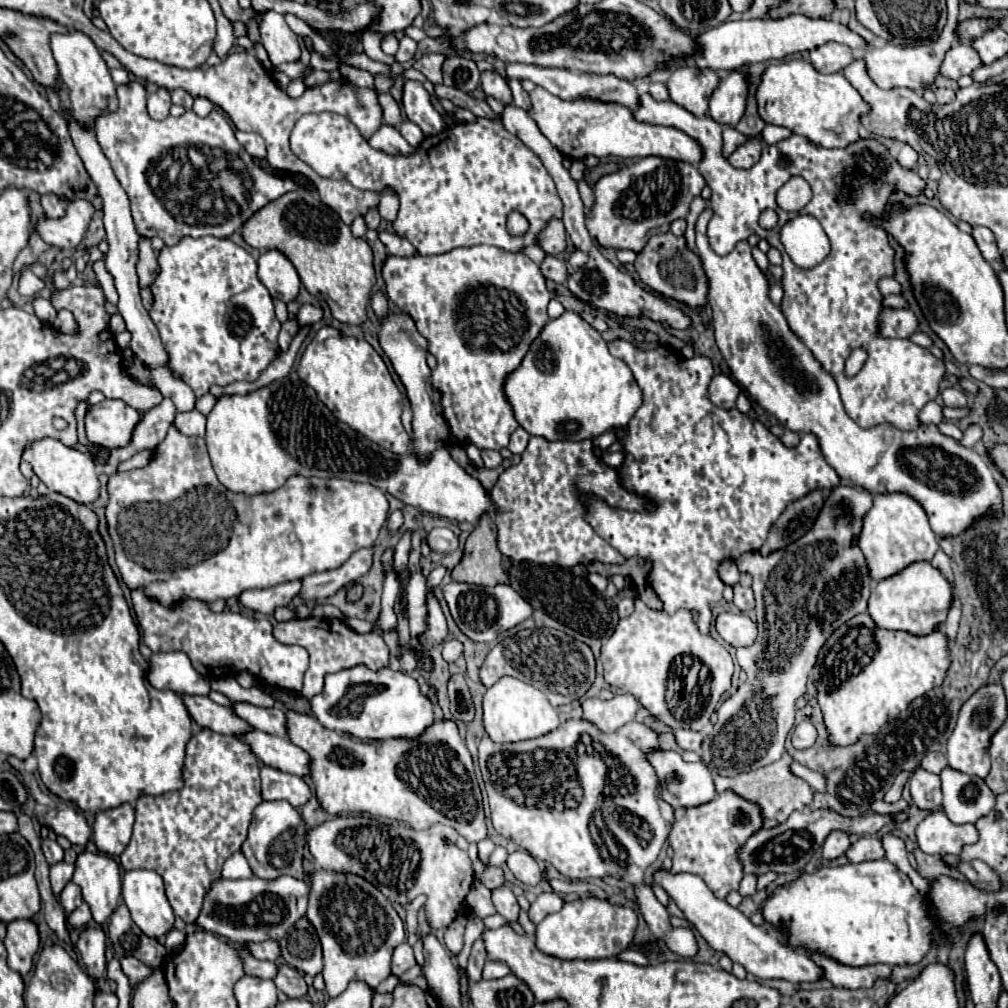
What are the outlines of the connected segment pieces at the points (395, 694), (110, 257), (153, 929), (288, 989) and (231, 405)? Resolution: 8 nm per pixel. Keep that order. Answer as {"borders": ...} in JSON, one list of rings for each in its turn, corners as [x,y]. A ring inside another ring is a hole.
{"borders":[[[[358,664],[326,674],[324,690],[310,698],[310,710],[324,728],[338,730],[360,740],[414,740],[436,722],[434,706],[430,698],[420,692],[420,684],[410,674],[388,666],[376,672],[364,664]]],[[[64,110],[64,114],[68,116],[68,130],[70,130],[70,136],[74,140],[74,146],[84,162],[84,168],[88,172],[88,176],[92,178],[92,182],[96,184],[98,188],[98,194],[102,196],[104,200],[104,226],[106,226],[106,234],[108,234],[108,244],[110,244],[110,250],[104,258],[106,262],[106,270],[112,274],[114,278],[114,284],[116,284],[116,290],[118,290],[118,312],[122,314],[124,322],[126,322],[126,330],[132,334],[132,340],[130,340],[130,348],[132,352],[150,368],[152,372],[152,380],[156,384],[156,388],[164,394],[164,396],[170,396],[178,408],[178,412],[188,412],[188,410],[194,410],[194,402],[196,402],[196,396],[192,392],[192,388],[170,376],[170,370],[166,368],[166,352],[162,348],[162,342],[160,342],[160,336],[158,336],[158,330],[152,322],[152,318],[148,316],[148,312],[144,310],[142,302],[140,302],[140,288],[138,288],[138,276],[134,272],[134,264],[138,260],[138,232],[134,230],[134,222],[132,222],[132,216],[130,216],[130,204],[128,204],[128,196],[126,192],[122,190],[122,186],[118,184],[118,178],[114,176],[114,170],[108,162],[108,158],[104,156],[98,140],[96,140],[96,134],[92,132],[92,126],[84,126],[80,124],[70,110]]],[[[130,870],[122,878],[122,898],[130,910],[132,920],[146,936],[164,936],[174,928],[174,912],[164,894],[162,876],[154,870]]],[[[282,964],[278,968],[278,976],[274,978],[274,984],[288,998],[304,998],[308,994],[308,984],[304,982],[304,976],[288,964]]],[[[280,378],[270,386],[264,386],[246,396],[220,396],[206,416],[206,444],[212,466],[216,470],[218,480],[232,492],[242,494],[258,494],[258,492],[274,492],[280,488],[290,476],[318,476],[318,478],[346,478],[352,482],[372,484],[394,498],[402,500],[408,506],[420,508],[434,516],[444,516],[456,522],[476,524],[480,516],[488,510],[494,510],[490,504],[488,492],[482,488],[478,480],[474,480],[462,466],[458,466],[446,448],[434,450],[426,460],[418,460],[416,454],[398,456],[376,442],[360,436],[350,426],[342,424],[316,396],[316,392],[298,378]]]]}

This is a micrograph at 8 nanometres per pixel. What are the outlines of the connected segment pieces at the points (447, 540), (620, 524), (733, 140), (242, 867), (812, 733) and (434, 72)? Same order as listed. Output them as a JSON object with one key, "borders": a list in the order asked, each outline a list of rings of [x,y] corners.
{"borders":[[[[432,528],[424,540],[430,546],[430,550],[440,554],[448,554],[458,548],[458,538],[450,528]]],[[[612,340],[608,348],[612,356],[628,364],[644,396],[644,404],[628,426],[616,428],[616,440],[622,444],[624,452],[618,478],[624,490],[654,502],[654,512],[618,510],[598,496],[586,496],[582,498],[586,508],[584,520],[622,556],[640,556],[652,564],[646,580],[662,600],[666,614],[674,614],[680,608],[698,612],[722,598],[718,576],[720,562],[738,560],[744,552],[758,550],[786,504],[806,496],[806,492],[814,488],[828,490],[838,486],[840,478],[820,454],[814,434],[802,434],[796,448],[786,448],[762,422],[738,410],[716,408],[708,398],[708,384],[714,376],[714,366],[708,356],[684,358],[668,346],[644,352],[626,340]]],[[[726,128],[724,130],[724,154],[728,156],[730,152],[734,152],[734,148],[742,144],[742,140],[746,140],[744,134],[740,134],[736,128]]],[[[234,852],[222,866],[222,876],[224,878],[250,878],[252,872],[250,872],[250,866],[246,864],[246,858],[242,856],[242,852]]],[[[802,722],[798,728],[794,728],[794,732],[792,732],[794,748],[804,750],[804,748],[810,748],[814,742],[816,742],[816,728],[812,728],[806,722]]],[[[430,53],[416,60],[413,68],[422,72],[433,85],[443,83],[442,65],[447,54]]]]}

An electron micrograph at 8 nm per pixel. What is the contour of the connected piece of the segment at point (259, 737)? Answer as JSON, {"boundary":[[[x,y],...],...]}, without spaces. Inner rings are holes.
{"boundary":[[[248,730],[246,734],[238,736],[242,742],[246,742],[252,750],[252,754],[262,760],[266,766],[272,766],[276,770],[296,774],[296,776],[308,776],[308,764],[310,756],[302,752],[298,746],[290,744],[290,740],[282,736],[272,736],[260,730]]]}

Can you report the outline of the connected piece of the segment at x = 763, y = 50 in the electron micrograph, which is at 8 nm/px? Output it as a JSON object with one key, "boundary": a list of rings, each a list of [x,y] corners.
{"boundary":[[[792,14],[782,20],[772,18],[754,18],[754,20],[738,20],[738,22],[724,22],[718,28],[712,28],[696,38],[702,52],[692,56],[692,62],[698,68],[710,68],[710,70],[724,70],[732,72],[738,70],[744,64],[752,62],[766,62],[774,58],[784,58],[786,54],[812,50],[816,46],[822,46],[826,42],[840,42],[850,48],[864,48],[866,42],[854,34],[848,26],[842,26],[832,20],[812,20],[802,14]]]}

